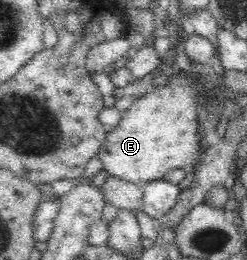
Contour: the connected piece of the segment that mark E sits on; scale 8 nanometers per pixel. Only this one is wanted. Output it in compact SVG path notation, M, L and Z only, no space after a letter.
M180 72L173 74L170 79L164 86L155 86L152 93L146 93L138 99L134 98L133 104L121 112L119 123L108 129L104 143L97 153L108 175L141 185L144 182L163 178L172 169L180 168L185 172L190 172L198 163L202 155L201 151L204 150L201 149L201 139L204 138L204 133L199 131L200 115L194 108L193 99L205 101L202 84L193 82L192 77L183 76Z

